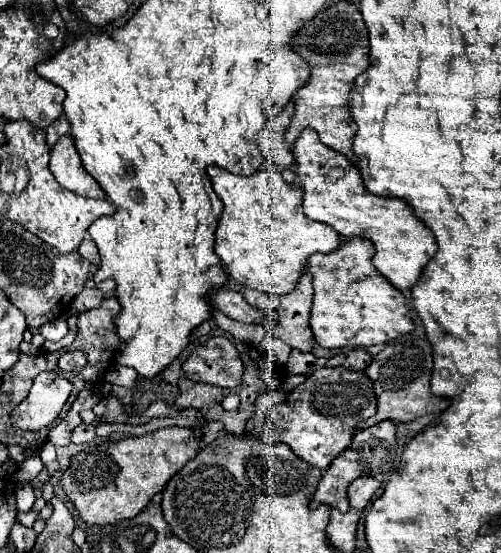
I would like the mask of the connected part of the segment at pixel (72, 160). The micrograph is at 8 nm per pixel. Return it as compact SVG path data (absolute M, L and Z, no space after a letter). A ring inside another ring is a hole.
M70 134L60 136L60 140L52 146L52 152L50 152L50 170L52 170L54 178L64 188L68 188L68 190L72 190L72 192L76 192L80 196L106 198L106 192L84 170Z

